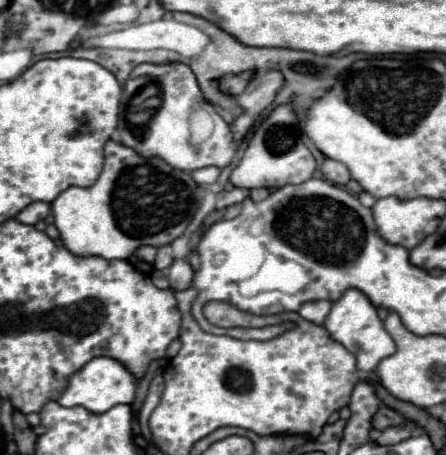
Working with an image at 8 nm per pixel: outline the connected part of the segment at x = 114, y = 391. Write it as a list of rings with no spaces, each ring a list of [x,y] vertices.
[[[97,357],[97,359],[91,359],[81,371],[77,371],[69,379],[69,385],[57,403],[63,407],[77,407],[79,405],[95,415],[101,415],[115,405],[121,405],[121,403],[131,405],[135,399],[135,387],[137,385],[135,385],[133,375],[121,363],[117,363],[115,359]]]

